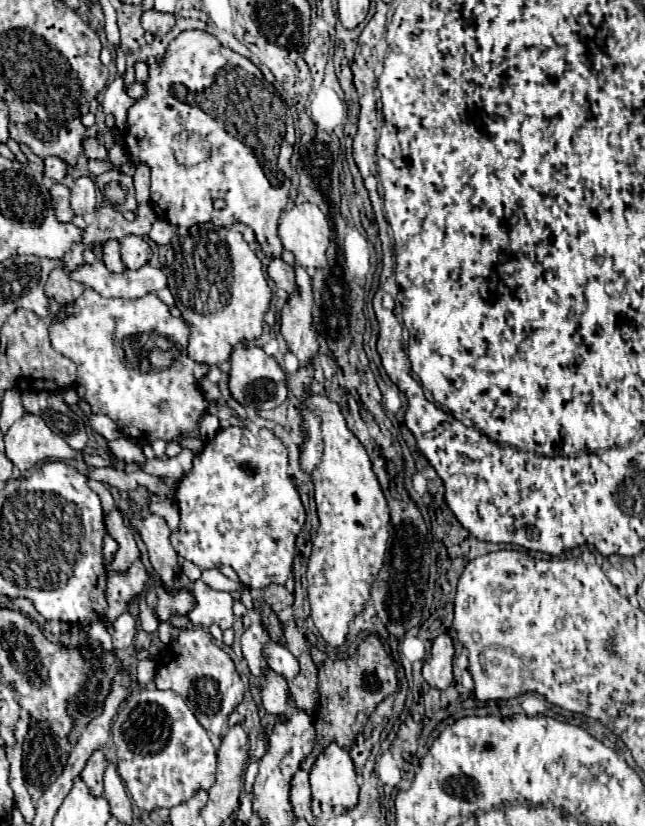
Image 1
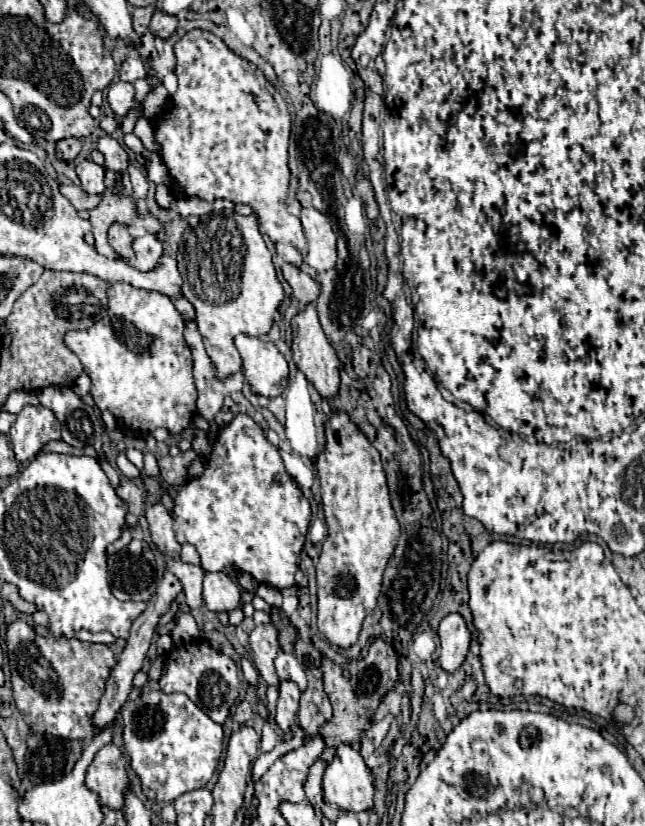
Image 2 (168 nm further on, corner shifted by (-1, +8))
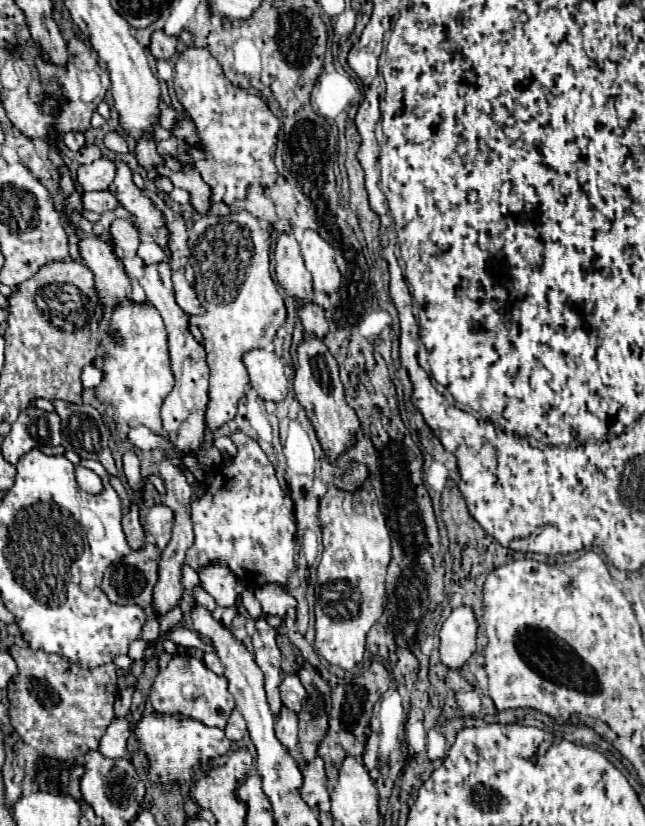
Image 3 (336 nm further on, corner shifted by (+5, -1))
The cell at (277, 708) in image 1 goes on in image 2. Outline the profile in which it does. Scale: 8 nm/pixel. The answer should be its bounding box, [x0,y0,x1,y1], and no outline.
[276,681,300,731]

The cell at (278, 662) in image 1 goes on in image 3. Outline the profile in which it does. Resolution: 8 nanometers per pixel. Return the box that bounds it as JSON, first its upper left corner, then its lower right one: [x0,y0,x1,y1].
[280,676,306,714]

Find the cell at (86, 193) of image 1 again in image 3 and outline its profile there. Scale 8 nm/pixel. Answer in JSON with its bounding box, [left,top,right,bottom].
[78,158,116,192]

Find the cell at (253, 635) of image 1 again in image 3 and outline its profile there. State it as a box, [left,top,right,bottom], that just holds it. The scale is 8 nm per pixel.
[252,614,282,716]

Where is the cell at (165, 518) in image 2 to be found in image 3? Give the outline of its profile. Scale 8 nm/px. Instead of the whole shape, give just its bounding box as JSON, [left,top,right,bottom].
[142,504,174,550]

